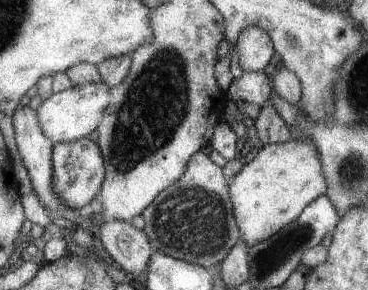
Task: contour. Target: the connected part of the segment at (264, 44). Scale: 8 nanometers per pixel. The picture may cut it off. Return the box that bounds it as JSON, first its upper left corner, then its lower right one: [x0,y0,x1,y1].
[234,25,274,73]

